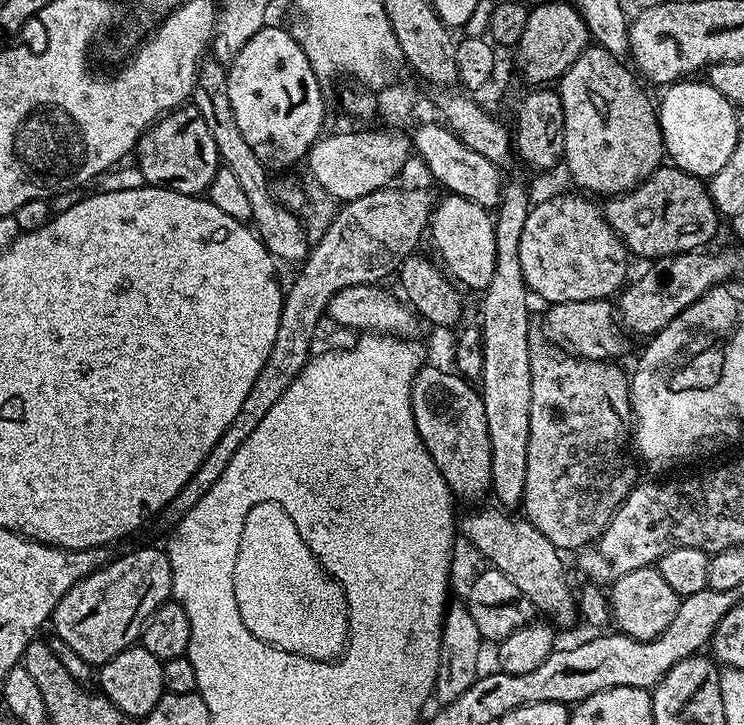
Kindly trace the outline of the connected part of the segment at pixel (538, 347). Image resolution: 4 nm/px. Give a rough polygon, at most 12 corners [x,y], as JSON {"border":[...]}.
{"border":[[530,340],[522,512],[556,548],[638,483],[630,376]]}

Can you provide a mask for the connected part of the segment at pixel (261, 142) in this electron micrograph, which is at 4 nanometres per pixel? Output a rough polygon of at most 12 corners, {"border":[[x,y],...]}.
{"border":[[287,27],[227,65],[230,106],[265,168],[305,159],[322,81]]}

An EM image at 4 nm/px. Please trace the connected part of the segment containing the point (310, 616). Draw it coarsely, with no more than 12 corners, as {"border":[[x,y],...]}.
{"border":[[254,506],[234,562],[242,624],[316,661],[350,609],[278,508]]}

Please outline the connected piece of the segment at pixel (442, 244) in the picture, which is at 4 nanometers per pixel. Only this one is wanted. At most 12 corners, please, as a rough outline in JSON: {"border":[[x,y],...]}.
{"border":[[466,198],[435,205],[430,236],[465,289],[494,278],[493,217]]}

